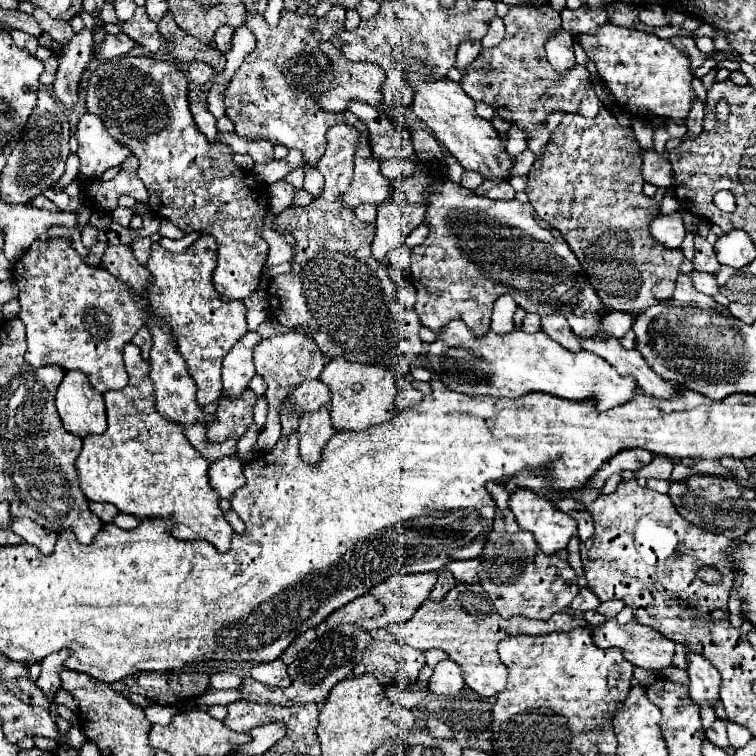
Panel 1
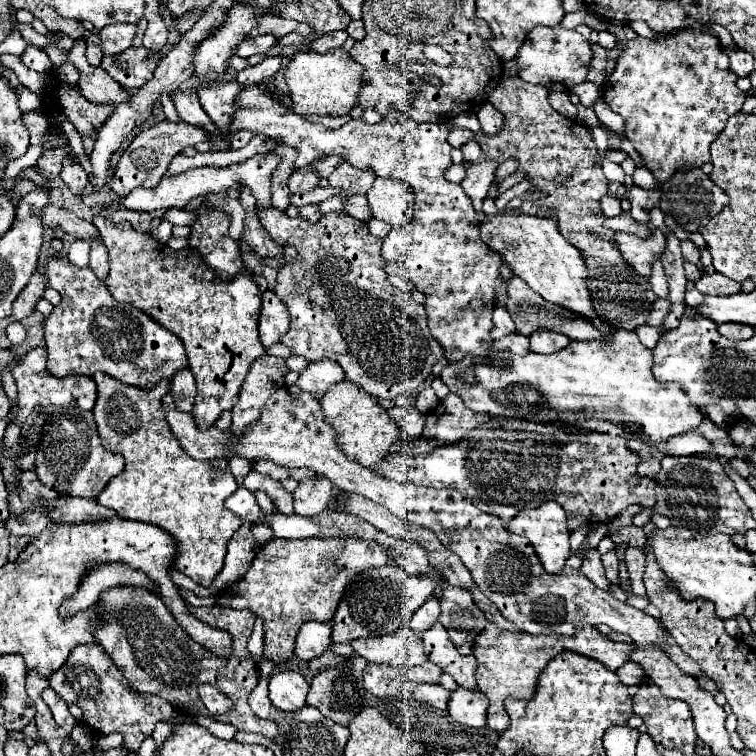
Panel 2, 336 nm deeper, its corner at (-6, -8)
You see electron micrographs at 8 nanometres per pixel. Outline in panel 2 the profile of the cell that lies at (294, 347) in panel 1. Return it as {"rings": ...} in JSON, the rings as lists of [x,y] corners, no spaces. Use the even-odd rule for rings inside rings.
{"rings":[[[321,359],[321,361],[313,361],[309,363],[297,379],[297,387],[311,393],[313,397],[321,399],[325,395],[325,391],[329,389],[329,385],[339,383],[341,379],[345,379],[341,367],[329,359]]]}

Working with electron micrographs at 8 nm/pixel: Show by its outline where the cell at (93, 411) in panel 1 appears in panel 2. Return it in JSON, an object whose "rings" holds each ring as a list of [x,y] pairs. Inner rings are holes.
{"rings":[[[79,407],[57,409],[55,415],[49,415],[35,463],[35,473],[39,475],[41,483],[45,483],[49,489],[55,489],[59,495],[73,497],[97,497],[105,483],[113,475],[119,475],[125,467],[125,461],[119,453],[111,453],[101,445],[93,413],[81,411]]]}

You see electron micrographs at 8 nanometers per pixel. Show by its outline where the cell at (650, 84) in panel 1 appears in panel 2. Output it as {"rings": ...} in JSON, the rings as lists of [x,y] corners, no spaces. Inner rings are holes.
{"rings":[[[683,29],[659,43],[633,41],[617,57],[617,65],[603,87],[603,101],[611,111],[625,119],[625,137],[633,143],[635,151],[643,157],[645,167],[651,169],[657,181],[665,183],[677,169],[701,167],[709,161],[709,145],[725,129],[727,119],[741,111],[745,103],[745,93],[735,85],[735,81],[737,77],[729,71],[729,59],[725,59],[725,53],[721,51],[719,39],[713,33]]]}

